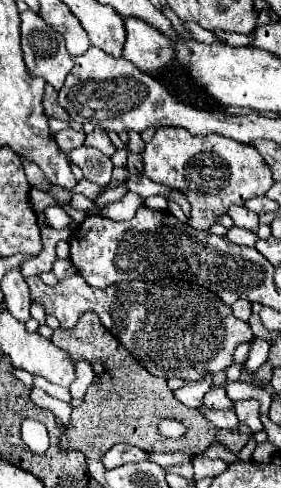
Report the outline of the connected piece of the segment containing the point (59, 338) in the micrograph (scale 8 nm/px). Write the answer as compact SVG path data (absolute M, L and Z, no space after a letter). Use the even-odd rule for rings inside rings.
M87 312L71 330L57 328L51 342L67 350L75 362L87 360L95 368L95 382L89 386L83 404L73 408L71 422L59 436L59 446L63 450L81 450L91 460L101 460L103 454L115 444L131 444L147 452L199 454L217 438L233 452L239 452L252 435L246 424L239 424L239 432L219 430L197 410L185 408L181 402L177 402L173 392L167 388L167 382L149 374L139 362L135 362L135 358L123 350L123 344L107 328L103 328L99 318L91 312ZM161 420L177 420L185 424L187 432L179 440L165 438L159 432Z

